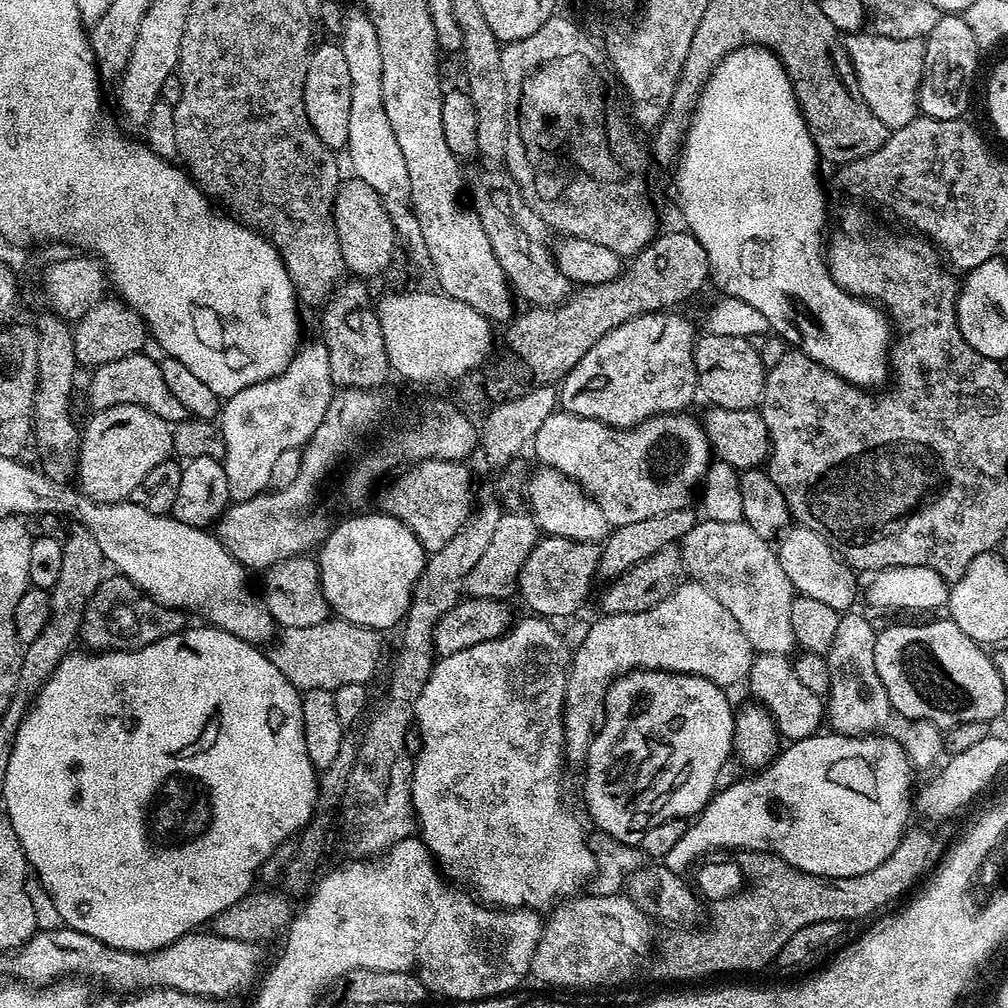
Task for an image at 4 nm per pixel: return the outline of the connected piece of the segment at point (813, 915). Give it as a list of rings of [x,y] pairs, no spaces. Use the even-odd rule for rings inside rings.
[[[911,832],[901,836],[894,854],[890,854],[890,858],[882,862],[882,866],[874,866],[874,870],[866,870],[866,874],[861,876],[846,878],[806,874],[787,864],[780,856],[772,855],[771,852],[741,851],[738,863],[747,881],[744,887],[730,898],[715,901],[703,926],[691,930],[676,930],[673,931],[673,936],[666,937],[664,945],[660,948],[660,961],[656,964],[657,974],[665,976],[668,980],[696,980],[699,976],[712,976],[715,972],[756,972],[759,968],[766,967],[768,963],[771,965],[782,950],[782,946],[786,946],[786,942],[790,942],[790,938],[794,938],[794,934],[798,934],[802,926],[831,920],[867,921],[875,917],[884,910],[879,908],[884,908],[891,900],[898,899],[907,888],[915,889],[916,879],[937,863],[935,838],[928,832]]]

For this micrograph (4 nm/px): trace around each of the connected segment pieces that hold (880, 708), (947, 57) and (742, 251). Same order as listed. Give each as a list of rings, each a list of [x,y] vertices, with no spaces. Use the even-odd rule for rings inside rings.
[[[849,610],[841,615],[840,621],[838,622],[838,631],[834,634],[834,642],[830,646],[828,653],[826,653],[826,659],[830,666],[830,690],[826,697],[826,724],[827,727],[828,724],[832,727],[829,729],[837,736],[866,736],[869,734],[876,734],[881,730],[887,729],[884,727],[887,726],[888,719],[893,719],[894,713],[892,711],[892,703],[886,694],[886,686],[882,686],[882,678],[878,678],[876,667],[874,666],[874,642],[876,641],[876,633],[877,629],[875,627],[872,628],[871,622],[868,621],[866,617],[859,616],[859,614],[856,613],[856,610]]]
[[[944,14],[932,24],[924,40],[924,73],[920,83],[919,111],[930,118],[958,120],[965,115],[972,100],[972,83],[982,50],[963,15]]]
[[[745,46],[729,52],[727,58],[721,60],[708,75],[694,107],[696,112],[694,108],[688,121],[688,132],[684,136],[674,165],[676,200],[680,203],[681,214],[684,215],[683,227],[691,232],[694,238],[698,238],[702,250],[708,256],[708,267],[712,271],[711,283],[716,283],[725,292],[723,293],[725,297],[746,302],[746,306],[754,306],[754,310],[760,311],[766,317],[769,329],[784,339],[785,344],[806,353],[814,362],[826,366],[826,370],[838,374],[846,382],[856,384],[862,389],[879,389],[881,387],[879,384],[883,380],[885,383],[890,376],[890,345],[894,340],[894,329],[883,308],[870,300],[851,296],[846,290],[842,290],[842,286],[838,286],[838,282],[834,282],[834,278],[828,273],[822,240],[820,244],[820,231],[824,228],[824,192],[820,189],[819,178],[816,177],[816,164],[818,165],[816,147],[812,135],[808,132],[804,115],[800,113],[792,83],[782,62],[769,48],[759,46]]]

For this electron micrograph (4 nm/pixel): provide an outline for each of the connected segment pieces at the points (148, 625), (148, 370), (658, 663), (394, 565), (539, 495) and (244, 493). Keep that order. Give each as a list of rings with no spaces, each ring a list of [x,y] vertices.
[[[108,574],[94,590],[86,606],[78,640],[85,649],[93,653],[132,652],[136,648],[150,646],[170,634],[183,632],[186,627],[184,620],[185,613],[180,609],[159,604],[152,596],[146,595],[137,584],[122,575]]]
[[[135,352],[126,358],[114,358],[114,362],[97,364],[91,369],[91,372],[92,377],[88,380],[89,409],[101,412],[110,406],[126,406],[129,404],[130,406],[142,406],[146,410],[150,410],[150,414],[158,414],[158,418],[162,418],[170,425],[177,424],[180,420],[189,419],[186,406],[182,406],[182,402],[178,402],[178,398],[174,398],[173,392],[166,387],[159,363],[155,359],[152,361],[148,354],[144,352]]]
[[[685,582],[676,588],[662,602],[653,604],[645,612],[630,614],[607,614],[599,617],[588,628],[588,633],[580,640],[570,656],[568,681],[564,695],[564,743],[562,751],[565,761],[583,761],[588,745],[592,743],[604,725],[604,695],[612,681],[634,672],[638,668],[649,668],[659,672],[685,672],[706,678],[721,686],[736,684],[745,679],[754,659],[754,653],[746,634],[742,634],[742,626],[734,622],[730,610],[710,594],[699,582]]]
[[[379,510],[368,512],[365,516],[352,516],[340,525],[333,527],[318,549],[320,582],[326,602],[339,619],[354,622],[377,630],[392,628],[408,615],[412,601],[412,591],[424,568],[426,553],[418,538],[409,528],[393,516],[385,516]]]
[[[543,466],[537,467],[537,469],[537,472],[533,476],[531,473],[526,480],[526,504],[529,509],[532,507],[530,515],[535,520],[537,529],[549,536],[561,536],[571,540],[585,540],[591,544],[603,541],[610,531],[610,525],[606,514],[602,514],[602,510],[598,510],[598,502],[594,502],[594,498],[590,498],[580,484],[574,482],[566,474]]]
[[[305,343],[297,351],[296,357],[288,364],[287,370],[281,376],[250,386],[223,401],[218,423],[222,438],[226,442],[226,454],[222,463],[226,470],[229,501],[249,500],[265,491],[270,482],[270,469],[274,467],[278,454],[282,454],[282,450],[291,448],[303,449],[314,434],[314,430],[322,426],[322,418],[326,418],[326,410],[334,395],[329,355],[323,343],[307,344]]]

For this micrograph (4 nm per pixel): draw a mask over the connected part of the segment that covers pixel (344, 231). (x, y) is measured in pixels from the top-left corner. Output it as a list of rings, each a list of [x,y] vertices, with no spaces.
[[[355,176],[343,179],[340,183],[333,204],[335,210],[335,229],[338,231],[339,249],[345,269],[356,273],[360,278],[376,276],[384,271],[394,256],[394,248],[398,246],[398,237],[390,222],[390,216],[382,205],[381,196],[376,194],[366,182]]]

